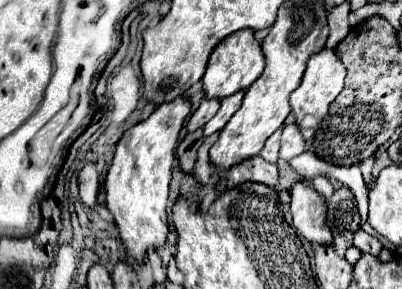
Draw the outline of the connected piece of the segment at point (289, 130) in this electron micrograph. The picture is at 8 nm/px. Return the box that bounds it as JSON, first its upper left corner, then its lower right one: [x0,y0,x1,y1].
[281,124,305,160]

